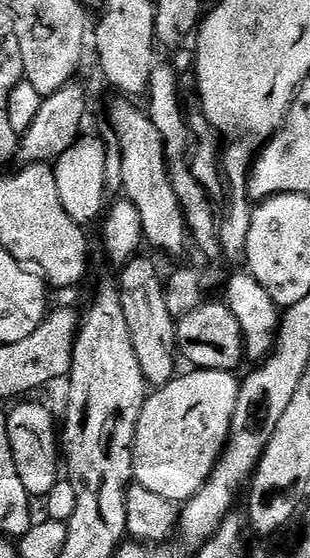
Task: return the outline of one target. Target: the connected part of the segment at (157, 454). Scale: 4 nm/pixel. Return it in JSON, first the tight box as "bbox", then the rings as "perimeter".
{"bbox":[131,371,241,505],"perimeter":[[[229,371],[188,372],[148,394],[137,425],[135,447],[131,450],[134,482],[176,505],[186,503],[204,487],[223,456],[241,386],[240,380],[235,380],[236,376]]]}

